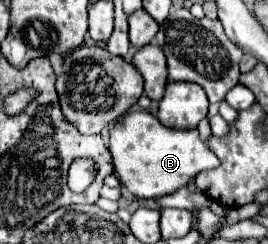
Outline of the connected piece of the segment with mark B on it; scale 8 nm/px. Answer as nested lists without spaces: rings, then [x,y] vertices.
[[[145,110],[127,112],[113,124],[109,150],[113,174],[137,198],[161,198],[187,186],[187,182],[199,172],[219,166],[219,158],[201,142],[195,128],[165,128],[153,114]]]

